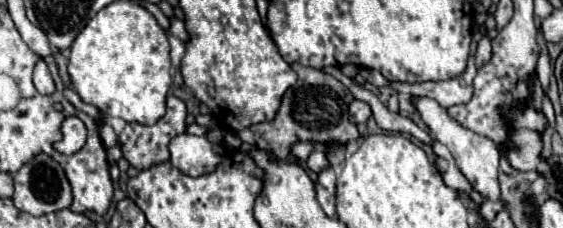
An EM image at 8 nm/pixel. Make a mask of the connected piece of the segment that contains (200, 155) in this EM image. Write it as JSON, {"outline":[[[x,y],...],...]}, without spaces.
{"outline":[[[189,133],[171,139],[169,151],[171,163],[191,177],[209,175],[211,171],[215,171],[215,167],[219,167],[223,159],[221,145],[209,141],[207,137],[197,137]]]}

